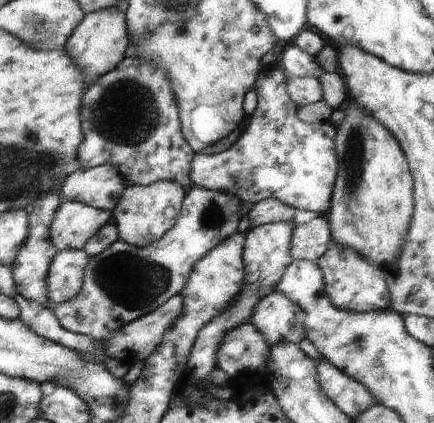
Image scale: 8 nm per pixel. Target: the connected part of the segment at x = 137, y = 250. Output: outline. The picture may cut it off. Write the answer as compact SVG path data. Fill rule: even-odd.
M199 186L187 187L177 223L167 230L161 239L157 239L151 245L137 247L119 238L101 253L90 256L89 263L85 267L81 291L73 299L53 306L51 308L53 315L63 329L87 335L98 342L107 339L111 333L123 329L125 325L152 313L166 303L167 299L181 293L194 265L200 259L203 259L211 249L215 249L219 243L223 243L225 239L238 232L238 223L243 217L239 209L241 203L242 201L235 195L223 191L209 191Z

